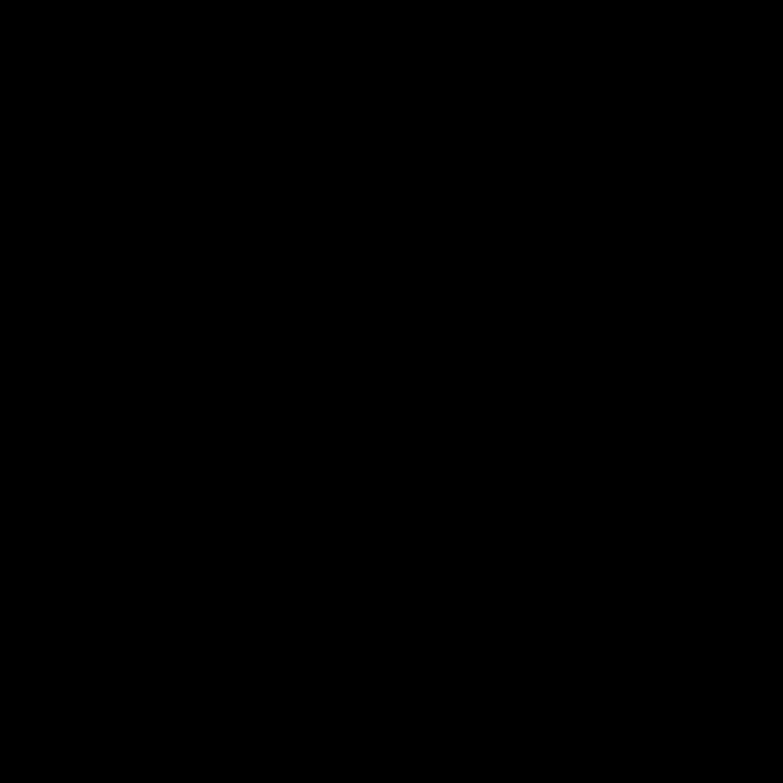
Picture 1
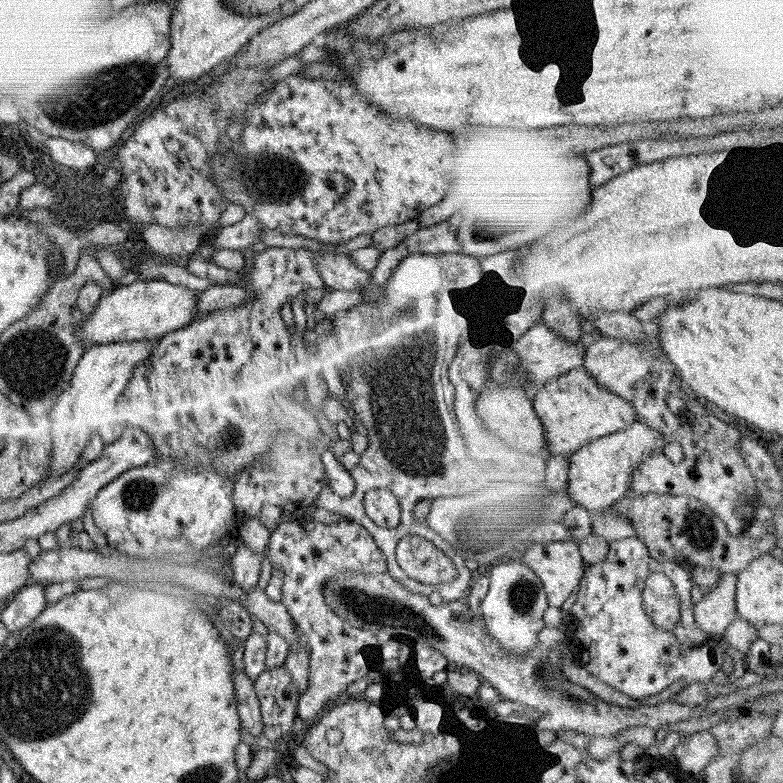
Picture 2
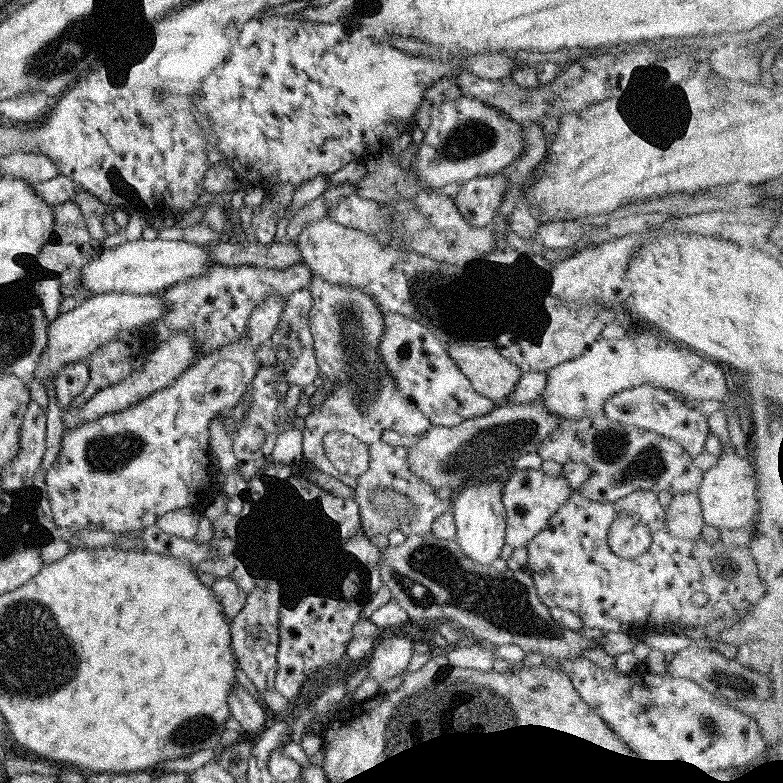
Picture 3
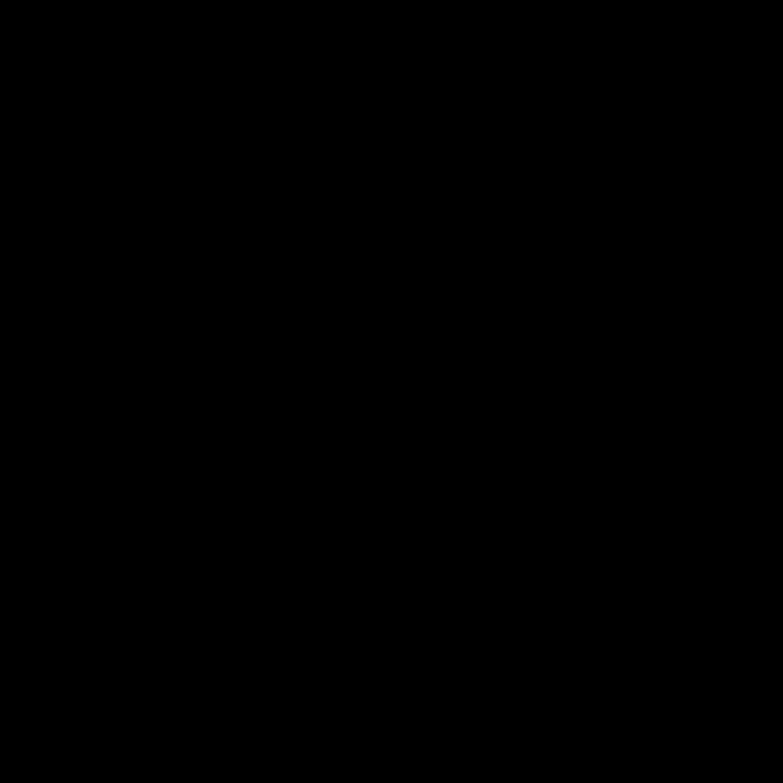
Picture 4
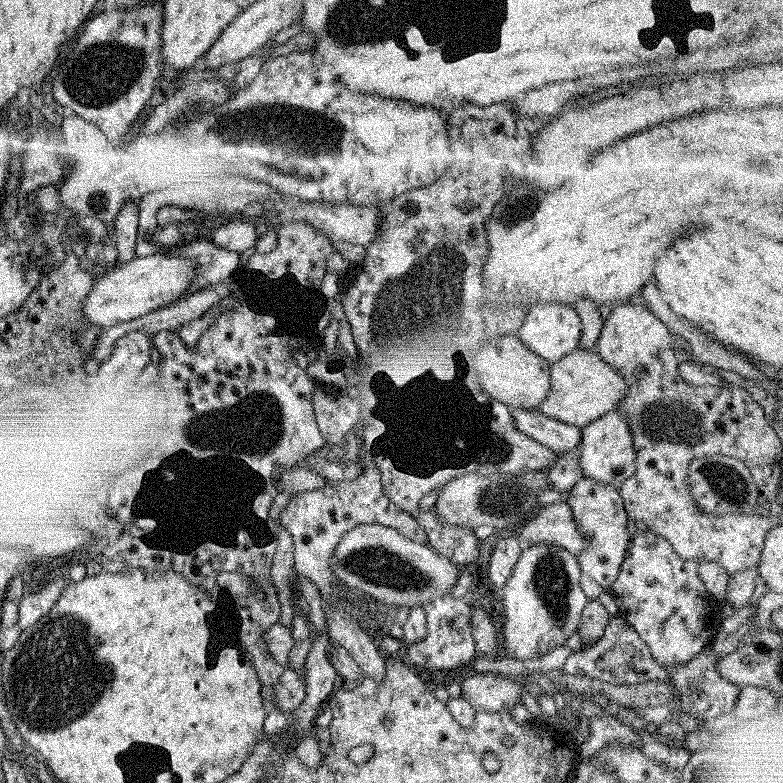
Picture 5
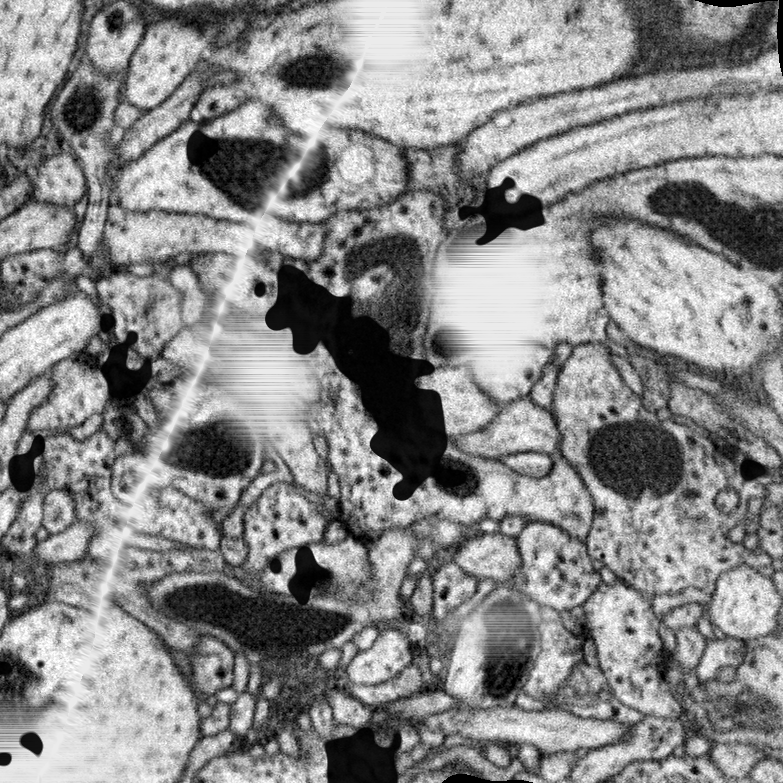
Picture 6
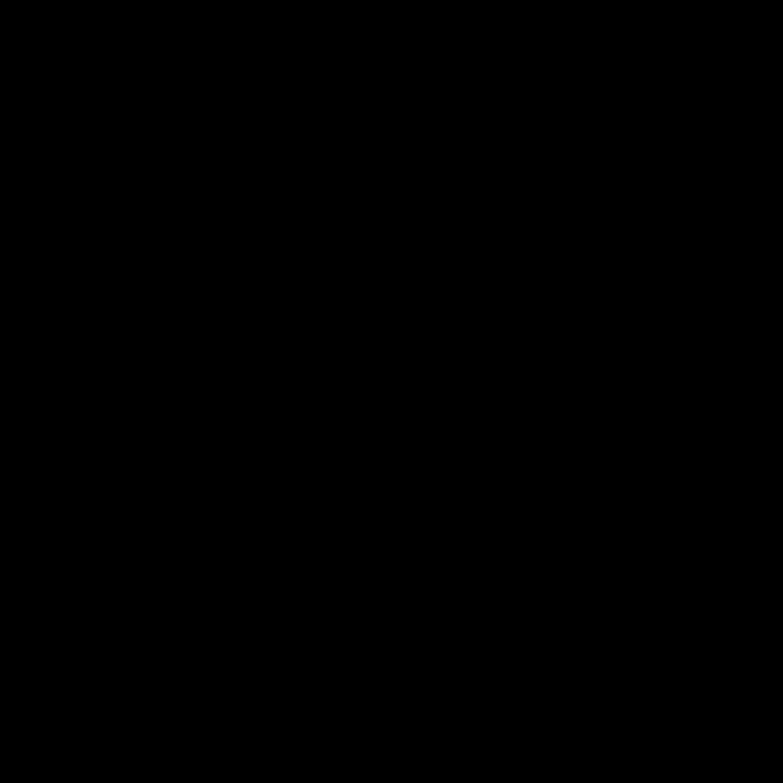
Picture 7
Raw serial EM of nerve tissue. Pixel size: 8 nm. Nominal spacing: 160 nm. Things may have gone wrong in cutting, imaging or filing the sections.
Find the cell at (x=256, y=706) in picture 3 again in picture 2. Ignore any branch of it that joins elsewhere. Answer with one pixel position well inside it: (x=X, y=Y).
(x=251, y=714)

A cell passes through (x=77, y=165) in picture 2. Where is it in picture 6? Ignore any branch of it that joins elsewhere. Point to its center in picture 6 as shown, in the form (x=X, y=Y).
(x=59, y=181)

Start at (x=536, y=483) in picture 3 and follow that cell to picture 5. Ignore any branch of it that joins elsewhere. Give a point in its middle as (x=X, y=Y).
(x=555, y=524)

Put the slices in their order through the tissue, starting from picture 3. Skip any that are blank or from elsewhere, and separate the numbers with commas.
3, 2, 5, 6

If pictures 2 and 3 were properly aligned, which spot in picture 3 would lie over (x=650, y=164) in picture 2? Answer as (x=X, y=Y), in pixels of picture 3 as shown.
(x=596, y=87)

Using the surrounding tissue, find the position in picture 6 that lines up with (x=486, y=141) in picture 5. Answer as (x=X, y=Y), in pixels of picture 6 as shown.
(x=477, y=168)

